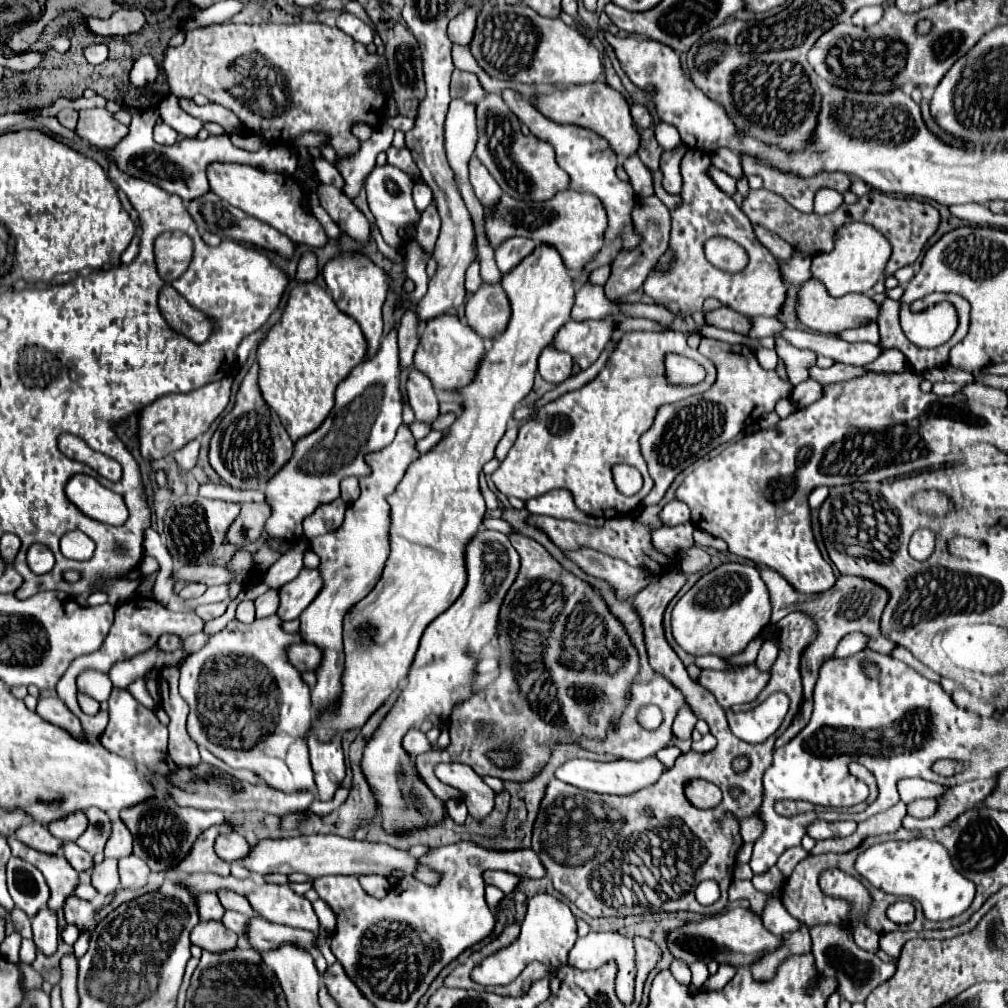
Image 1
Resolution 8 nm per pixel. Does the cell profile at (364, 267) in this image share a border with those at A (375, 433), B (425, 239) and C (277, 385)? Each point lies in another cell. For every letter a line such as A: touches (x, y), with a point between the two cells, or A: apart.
A: touches (376, 351)
B: apart
C: touches (352, 318)

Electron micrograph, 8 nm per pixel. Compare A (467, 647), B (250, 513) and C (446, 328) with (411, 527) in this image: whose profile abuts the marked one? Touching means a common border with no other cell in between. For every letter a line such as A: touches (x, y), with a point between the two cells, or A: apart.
A: touches (447, 608)
B: apart
C: touches (475, 372)

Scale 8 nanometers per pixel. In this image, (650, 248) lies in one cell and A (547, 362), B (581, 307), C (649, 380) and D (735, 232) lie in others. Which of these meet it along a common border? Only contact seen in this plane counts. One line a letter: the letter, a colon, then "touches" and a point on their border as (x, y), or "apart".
A: apart
B: touches (606, 297)
C: apart
D: touches (670, 229)

